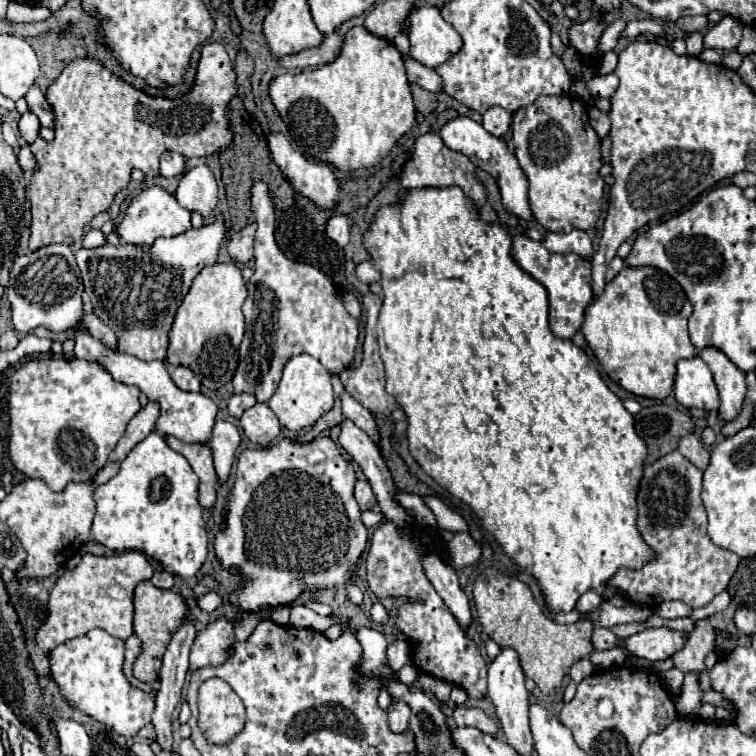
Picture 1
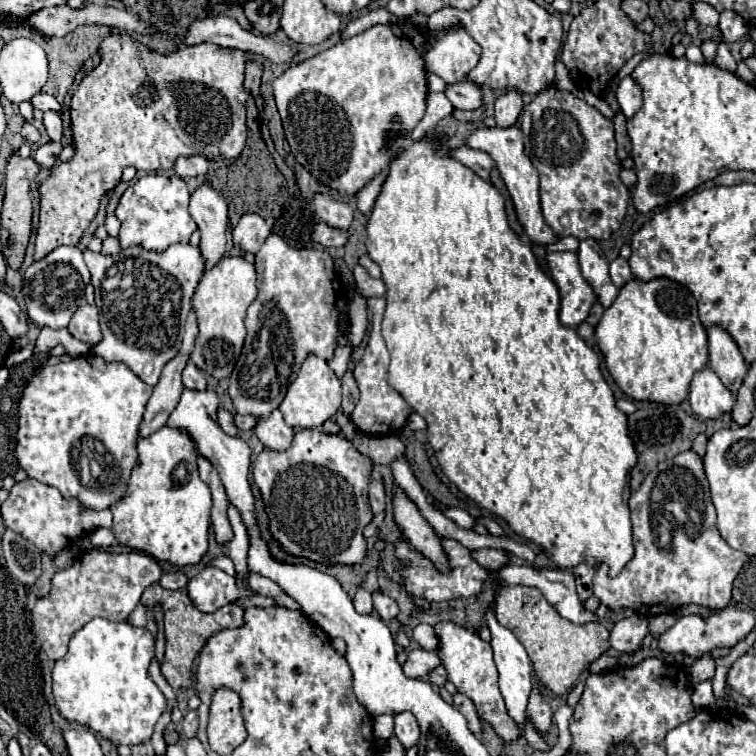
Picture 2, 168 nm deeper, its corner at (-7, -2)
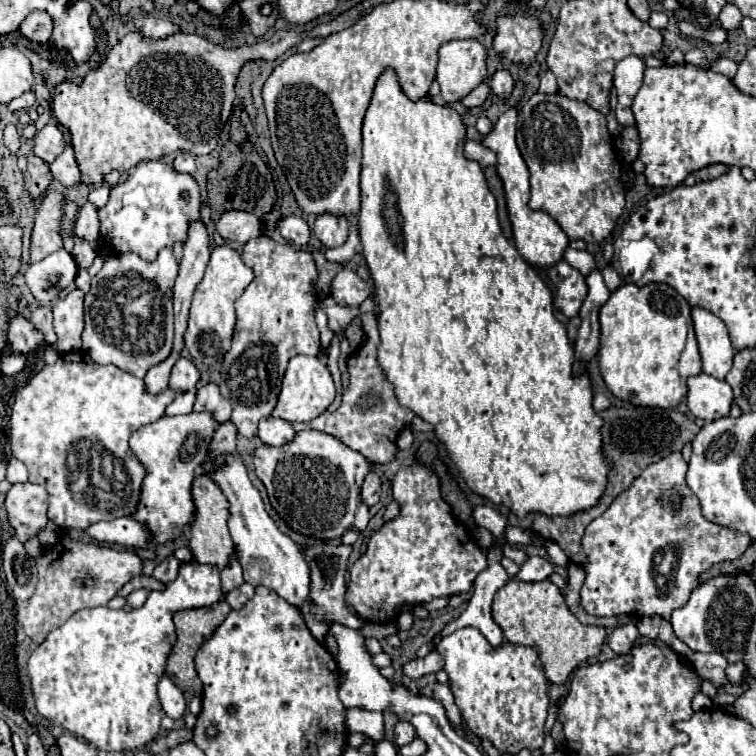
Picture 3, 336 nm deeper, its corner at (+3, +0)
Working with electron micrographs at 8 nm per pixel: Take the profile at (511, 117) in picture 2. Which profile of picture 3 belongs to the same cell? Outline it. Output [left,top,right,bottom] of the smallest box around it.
[490,71,514,99]

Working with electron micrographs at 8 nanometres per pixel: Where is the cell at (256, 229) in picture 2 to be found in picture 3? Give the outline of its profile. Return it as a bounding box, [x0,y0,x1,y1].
[216,211,262,243]

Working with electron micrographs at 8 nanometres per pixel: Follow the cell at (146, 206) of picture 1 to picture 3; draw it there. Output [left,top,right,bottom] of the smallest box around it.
[98,161,200,261]

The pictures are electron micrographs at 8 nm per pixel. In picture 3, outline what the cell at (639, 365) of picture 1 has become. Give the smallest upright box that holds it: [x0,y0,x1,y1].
[598,283,702,409]

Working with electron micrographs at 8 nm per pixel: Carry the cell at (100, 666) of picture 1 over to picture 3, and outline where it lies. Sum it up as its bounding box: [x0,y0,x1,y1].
[28,563,220,751]

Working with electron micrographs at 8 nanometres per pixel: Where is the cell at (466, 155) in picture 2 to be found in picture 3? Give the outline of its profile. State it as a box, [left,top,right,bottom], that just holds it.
[464,141,496,167]

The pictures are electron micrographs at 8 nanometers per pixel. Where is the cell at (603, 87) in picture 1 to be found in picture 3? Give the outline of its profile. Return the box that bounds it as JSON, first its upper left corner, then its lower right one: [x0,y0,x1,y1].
[614,57,644,125]

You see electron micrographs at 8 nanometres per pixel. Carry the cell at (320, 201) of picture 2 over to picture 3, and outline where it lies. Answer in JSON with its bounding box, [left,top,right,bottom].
[314,213,350,247]

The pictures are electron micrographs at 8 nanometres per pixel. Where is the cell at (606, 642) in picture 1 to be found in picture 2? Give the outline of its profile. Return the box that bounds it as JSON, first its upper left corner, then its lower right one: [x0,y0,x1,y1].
[610,615,648,653]

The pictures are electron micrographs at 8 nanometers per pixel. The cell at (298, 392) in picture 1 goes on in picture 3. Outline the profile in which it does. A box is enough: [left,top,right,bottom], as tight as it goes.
[272,355,334,423]

